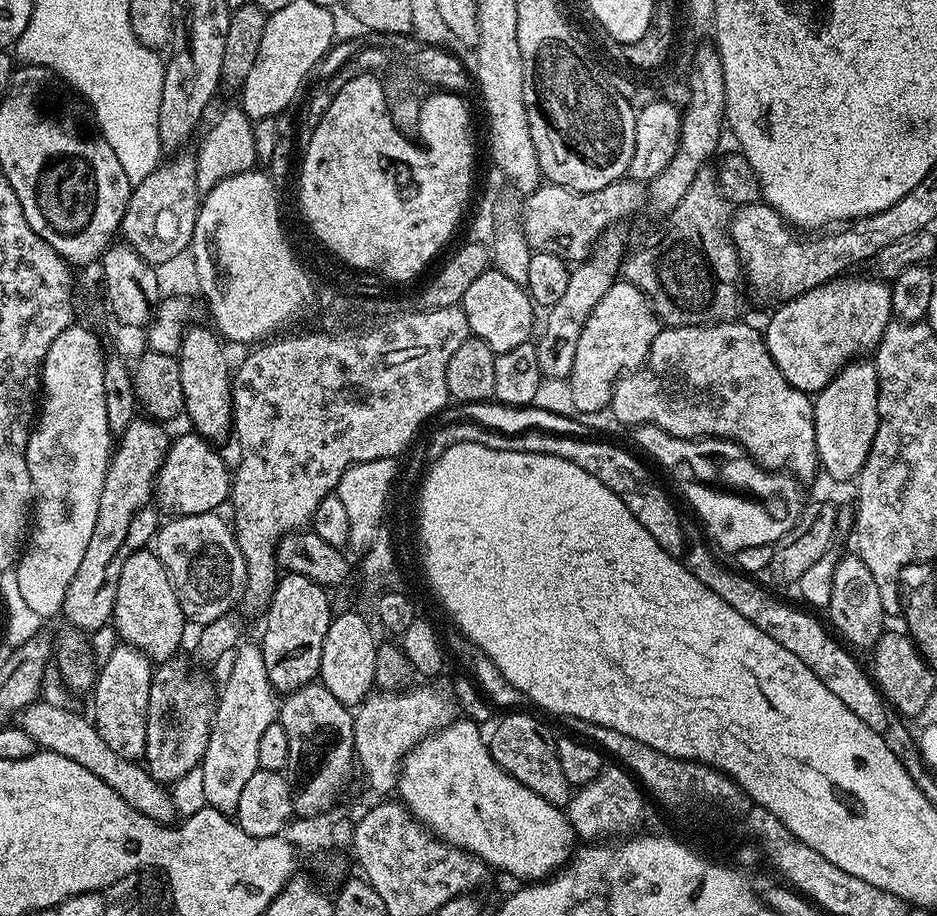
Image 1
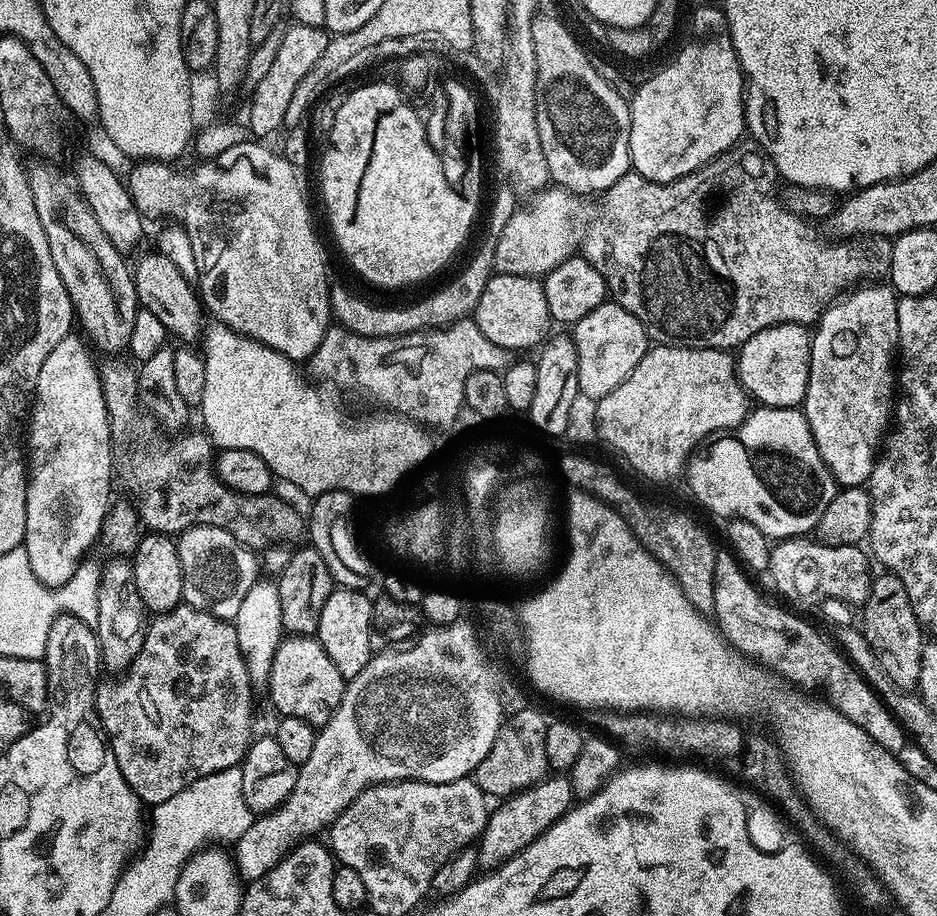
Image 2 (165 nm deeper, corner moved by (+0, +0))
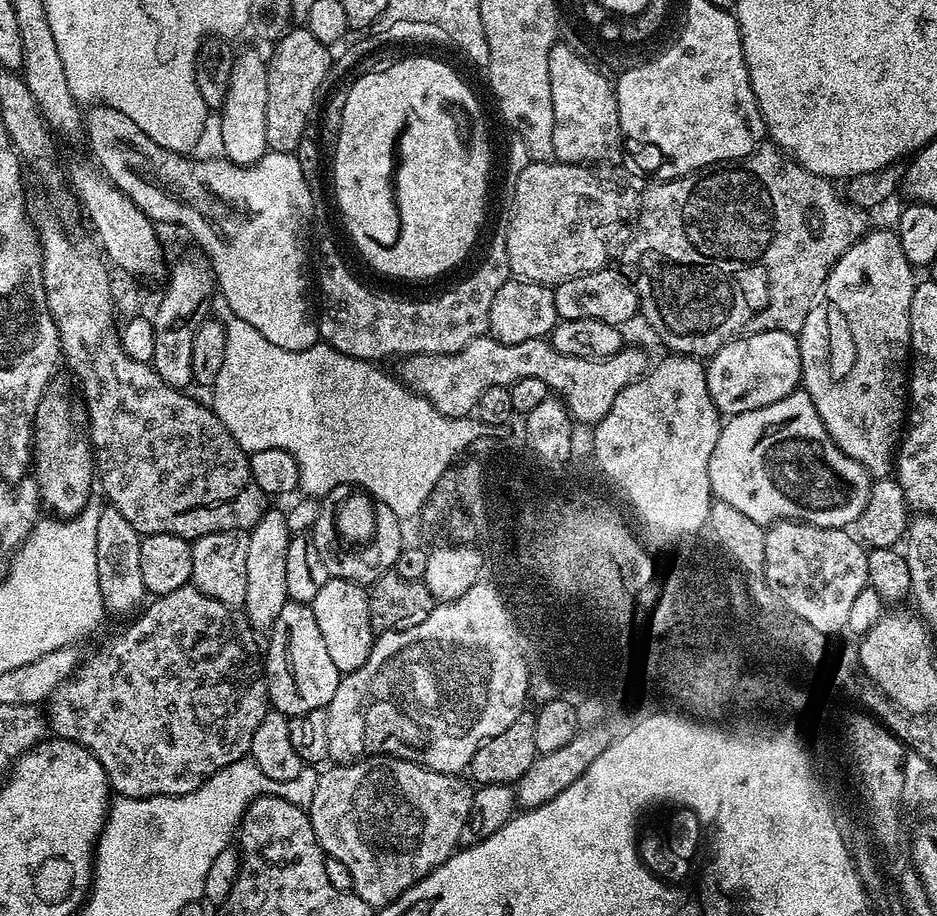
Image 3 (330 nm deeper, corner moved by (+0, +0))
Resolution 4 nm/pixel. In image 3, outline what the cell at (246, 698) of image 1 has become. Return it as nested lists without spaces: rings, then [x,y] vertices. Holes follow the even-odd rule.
[[[269,510],[264,517],[247,533],[246,546],[246,598],[242,611],[248,617],[253,629],[271,629],[274,618],[282,611],[282,606],[288,604],[286,590],[286,550],[290,533],[284,521],[284,512]]]

